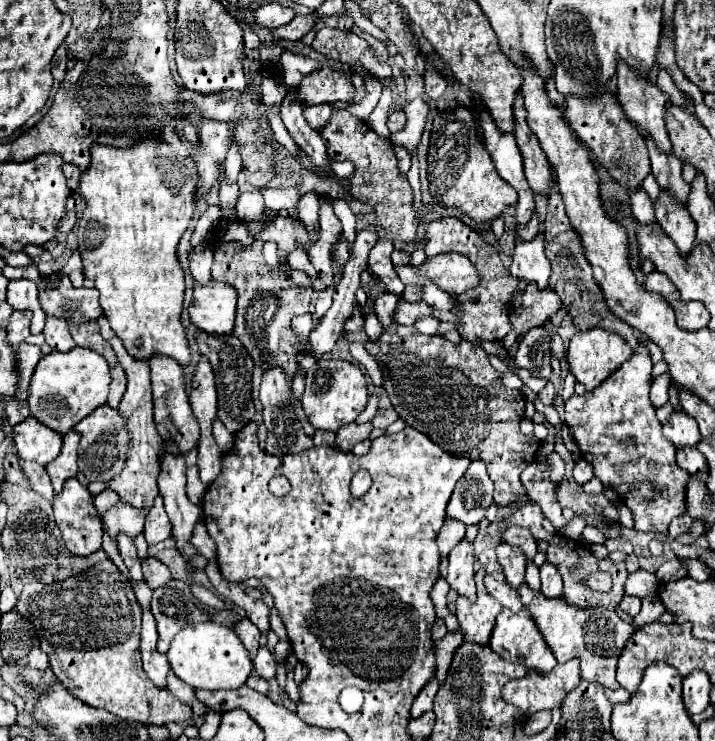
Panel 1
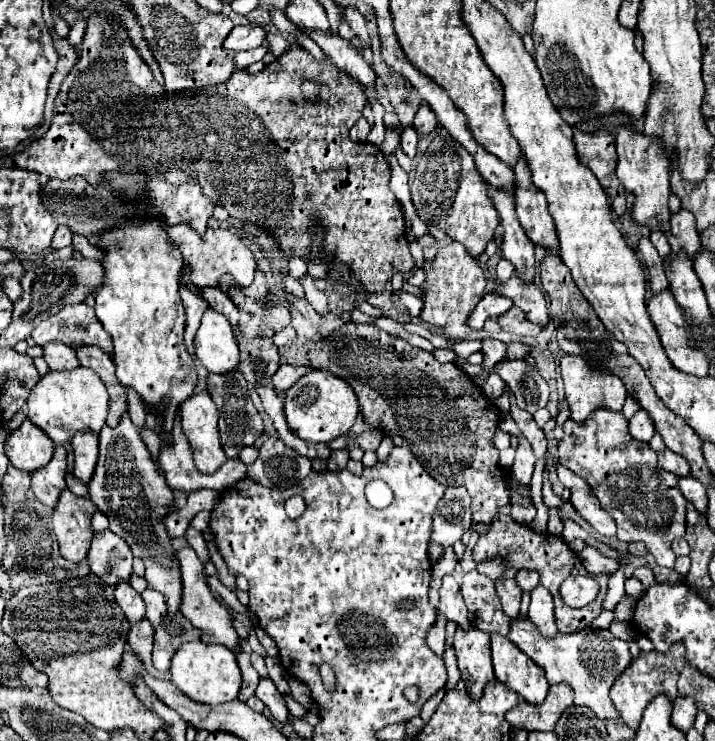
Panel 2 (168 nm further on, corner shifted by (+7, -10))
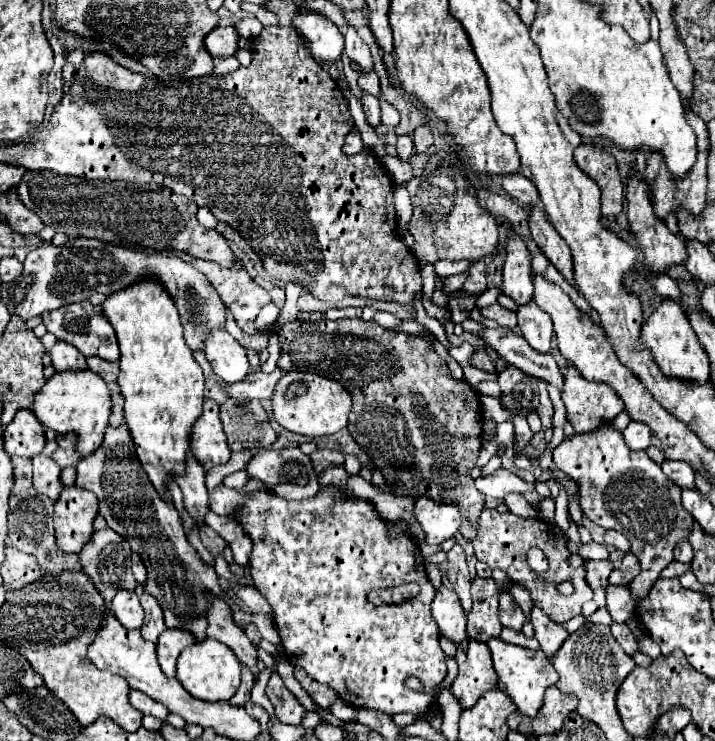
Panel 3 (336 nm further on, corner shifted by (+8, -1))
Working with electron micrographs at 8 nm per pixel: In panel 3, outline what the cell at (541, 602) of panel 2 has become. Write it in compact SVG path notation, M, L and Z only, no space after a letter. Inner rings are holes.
M532 611L532 625L536 631L536 639L540 643L540 649L548 655L548 661L552 663L554 653L560 649L564 639L568 639L568 631L562 625L552 623L548 615L544 615L542 611Z

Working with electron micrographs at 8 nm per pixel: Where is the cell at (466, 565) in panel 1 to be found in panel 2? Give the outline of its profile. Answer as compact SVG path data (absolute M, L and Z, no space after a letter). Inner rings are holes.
M451 574L443 576L443 586L439 590L439 596L441 596L439 612L443 612L447 616L447 620L453 620L457 626L469 628L469 624L471 624L469 622L469 612L467 612L465 602L463 602L461 588Z

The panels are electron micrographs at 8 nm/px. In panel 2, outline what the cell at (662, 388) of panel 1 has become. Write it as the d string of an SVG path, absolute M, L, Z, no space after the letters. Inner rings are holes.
M641 408L629 420L629 432L631 432L631 436L635 436L635 440L641 440L641 442L649 442L651 440L651 436L655 434L655 424L653 424L651 414L645 408Z

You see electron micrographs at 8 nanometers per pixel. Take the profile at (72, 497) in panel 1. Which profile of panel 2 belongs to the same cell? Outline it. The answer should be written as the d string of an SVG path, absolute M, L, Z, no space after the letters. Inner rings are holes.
M65 490L59 496L59 502L53 512L53 532L59 542L61 556L71 562L81 562L87 558L93 528L91 516L95 512L95 504L87 498L75 496L73 492Z

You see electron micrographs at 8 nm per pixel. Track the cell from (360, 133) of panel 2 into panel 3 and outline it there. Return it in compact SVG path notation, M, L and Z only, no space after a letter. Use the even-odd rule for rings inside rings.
M350 131L344 141L344 155L356 155L358 151L364 151L364 143L360 139L358 131Z

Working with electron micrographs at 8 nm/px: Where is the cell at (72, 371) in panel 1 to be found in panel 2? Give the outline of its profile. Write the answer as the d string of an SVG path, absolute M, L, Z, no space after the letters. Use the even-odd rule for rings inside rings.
M79 366L75 370L49 372L37 382L37 386L33 386L27 398L27 418L39 426L55 444L65 444L73 438L75 432L83 428L99 432L105 426L107 400L107 390L101 378L89 368Z

